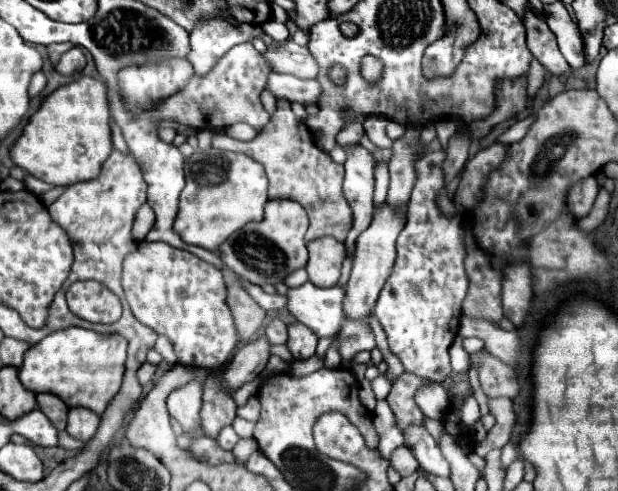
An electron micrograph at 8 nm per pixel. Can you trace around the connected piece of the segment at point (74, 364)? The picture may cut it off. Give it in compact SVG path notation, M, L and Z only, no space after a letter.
M68 327L50 333L40 343L32 345L24 357L18 377L22 385L34 393L54 393L68 407L88 407L102 415L108 403L118 395L124 377L126 339L120 335L100 335L82 327Z

